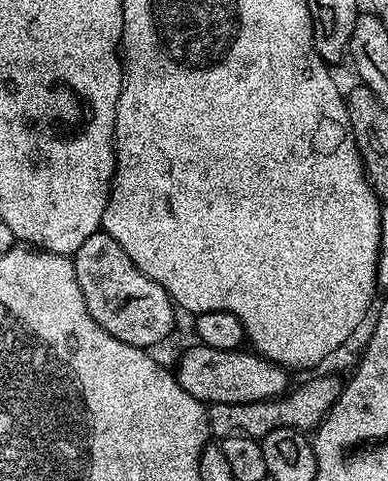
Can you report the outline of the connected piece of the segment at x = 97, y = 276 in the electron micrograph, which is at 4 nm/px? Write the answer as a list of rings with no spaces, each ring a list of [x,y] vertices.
[[[104,232],[88,236],[72,255],[72,261],[80,292],[84,292],[84,304],[88,304],[92,320],[96,320],[104,332],[124,344],[143,348],[154,348],[150,346],[164,341],[173,332],[176,315],[173,298],[156,284],[156,280],[148,280],[148,276],[128,260],[128,252],[124,252],[112,236]]]

